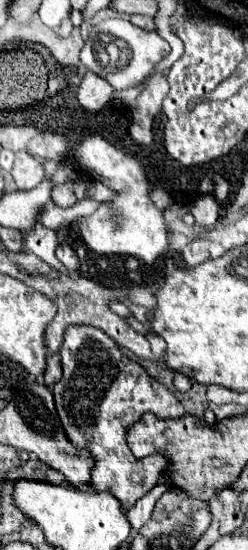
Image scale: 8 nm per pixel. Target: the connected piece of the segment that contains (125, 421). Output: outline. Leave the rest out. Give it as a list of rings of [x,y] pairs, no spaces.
[[[80,325],[66,329],[60,357],[64,375],[54,385],[54,403],[62,429],[76,449],[88,449],[94,459],[90,487],[94,491],[112,493],[122,503],[122,509],[128,511],[158,485],[170,467],[170,461],[162,453],[144,459],[134,457],[126,443],[128,429],[148,411],[158,419],[180,419],[186,415],[186,409],[136,361],[124,357],[116,343],[100,333],[100,329]]]

